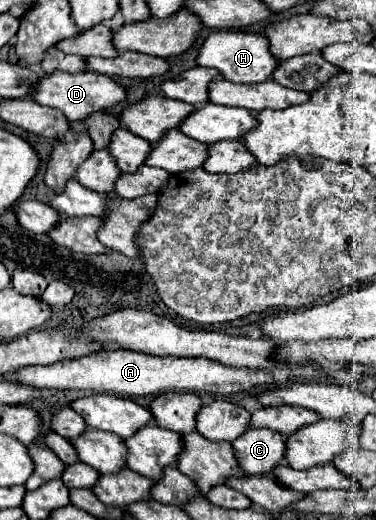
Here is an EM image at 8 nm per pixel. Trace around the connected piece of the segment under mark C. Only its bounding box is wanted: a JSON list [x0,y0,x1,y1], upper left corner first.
[233,428,285,474]

